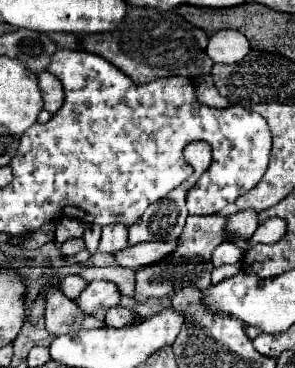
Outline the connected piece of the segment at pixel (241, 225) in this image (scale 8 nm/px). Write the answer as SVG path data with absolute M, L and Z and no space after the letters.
M240 210L226 218L226 240L250 240L254 230L258 228L258 212L256 210Z

